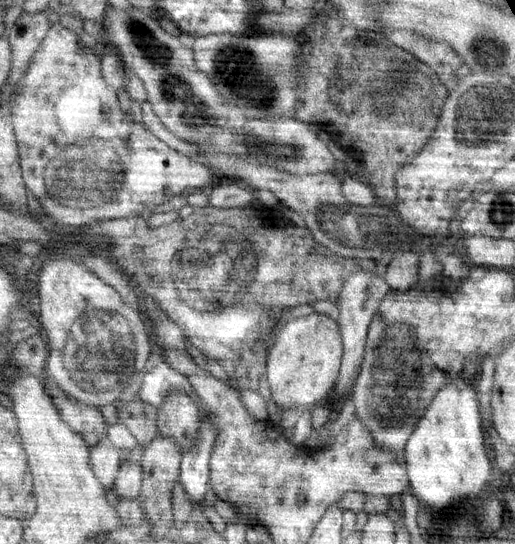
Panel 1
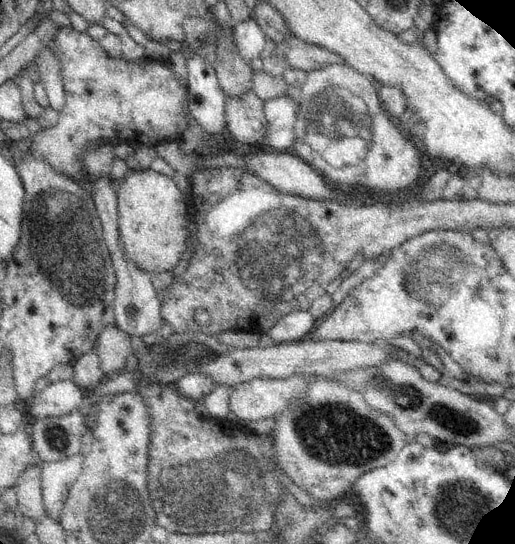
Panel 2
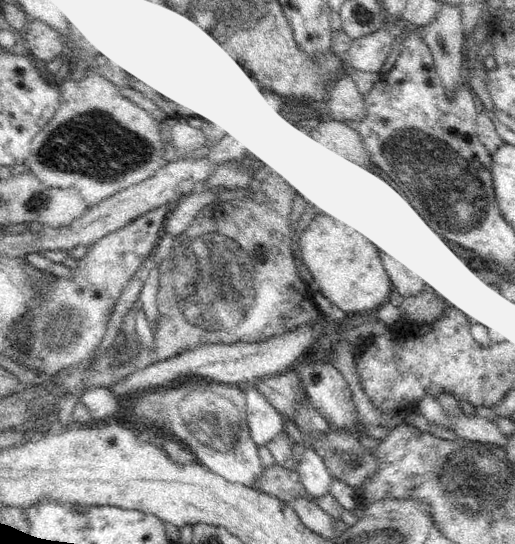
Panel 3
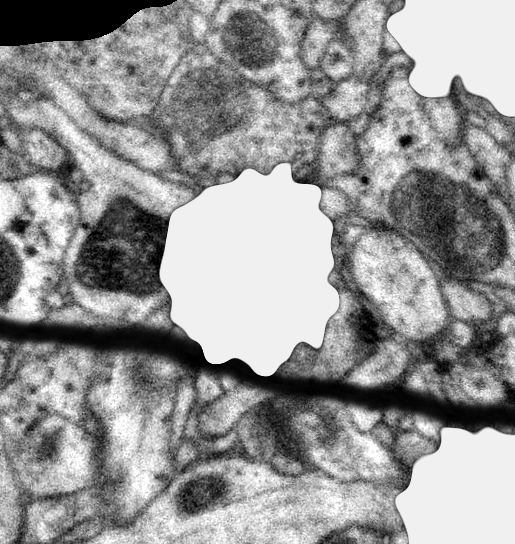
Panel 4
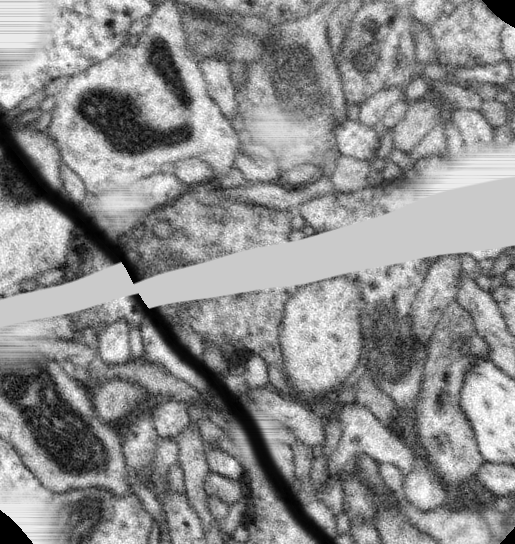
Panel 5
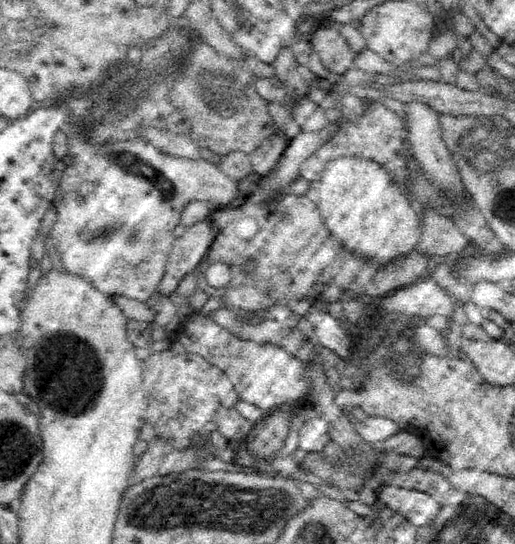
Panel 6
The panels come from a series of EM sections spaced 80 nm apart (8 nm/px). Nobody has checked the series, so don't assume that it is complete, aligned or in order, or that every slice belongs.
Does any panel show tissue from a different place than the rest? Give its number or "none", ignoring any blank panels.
none

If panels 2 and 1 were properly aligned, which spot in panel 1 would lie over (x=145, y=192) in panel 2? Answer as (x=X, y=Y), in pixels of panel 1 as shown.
(x=300, y=386)

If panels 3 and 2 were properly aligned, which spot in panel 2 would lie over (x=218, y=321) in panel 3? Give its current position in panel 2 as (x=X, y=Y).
(x=289, y=221)

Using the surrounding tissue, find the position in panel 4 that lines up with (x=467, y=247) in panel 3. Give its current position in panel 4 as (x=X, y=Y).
(x=495, y=284)

